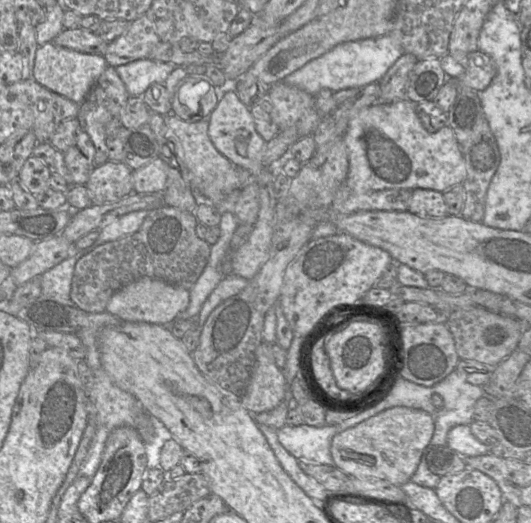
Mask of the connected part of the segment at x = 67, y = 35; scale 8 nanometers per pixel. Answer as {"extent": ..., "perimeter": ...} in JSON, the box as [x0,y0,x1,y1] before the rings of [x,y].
{"extent":[51,27,109,56],"perimeter":[[[82,27],[63,29],[51,42],[67,49],[102,56],[109,43],[94,34],[93,31]]]}

